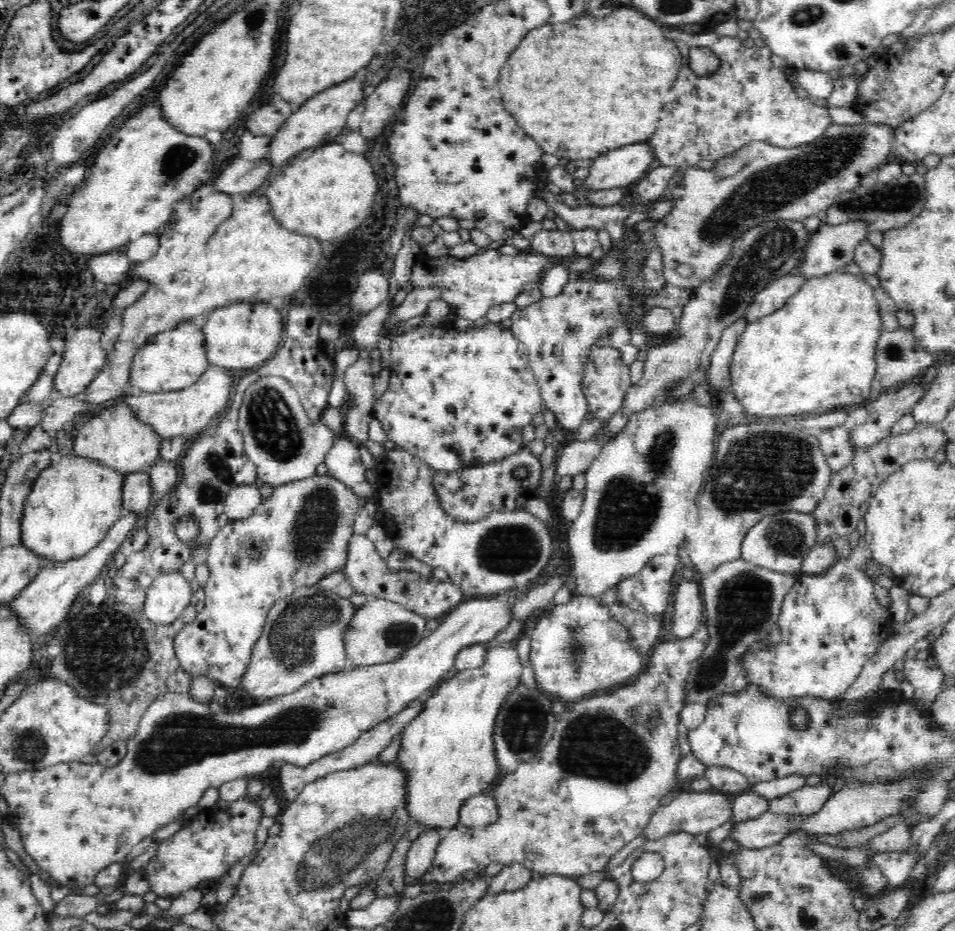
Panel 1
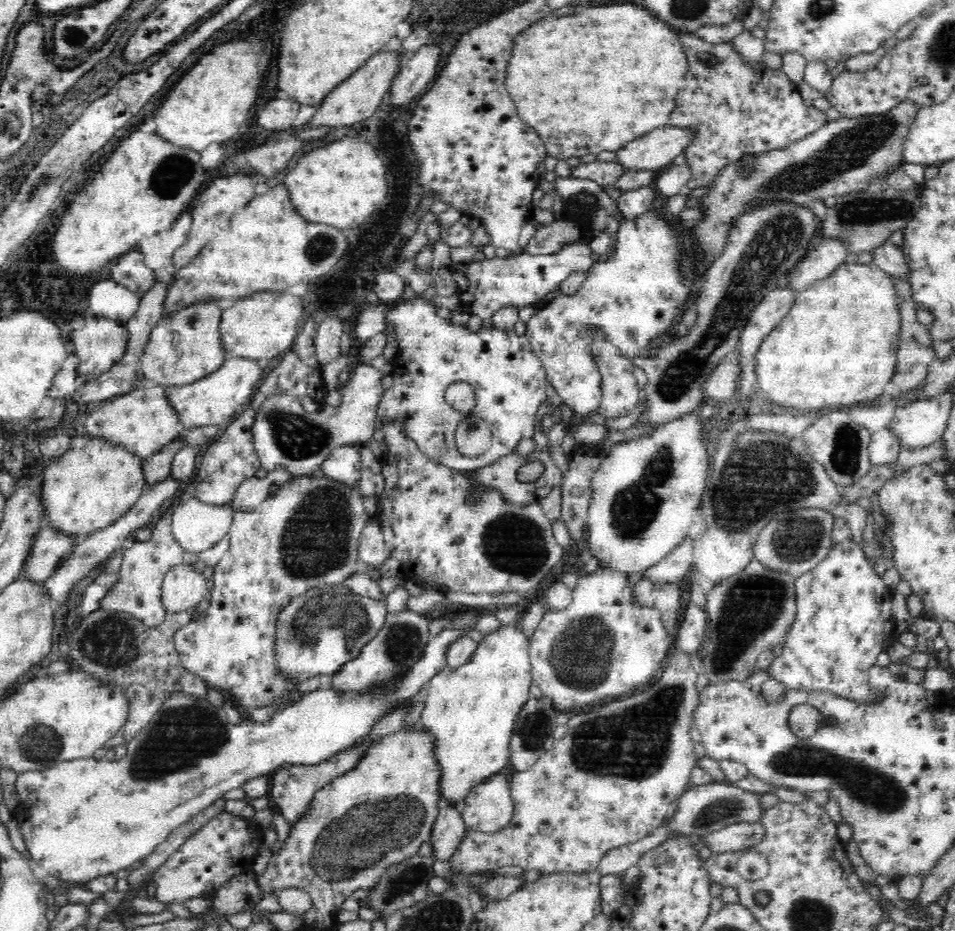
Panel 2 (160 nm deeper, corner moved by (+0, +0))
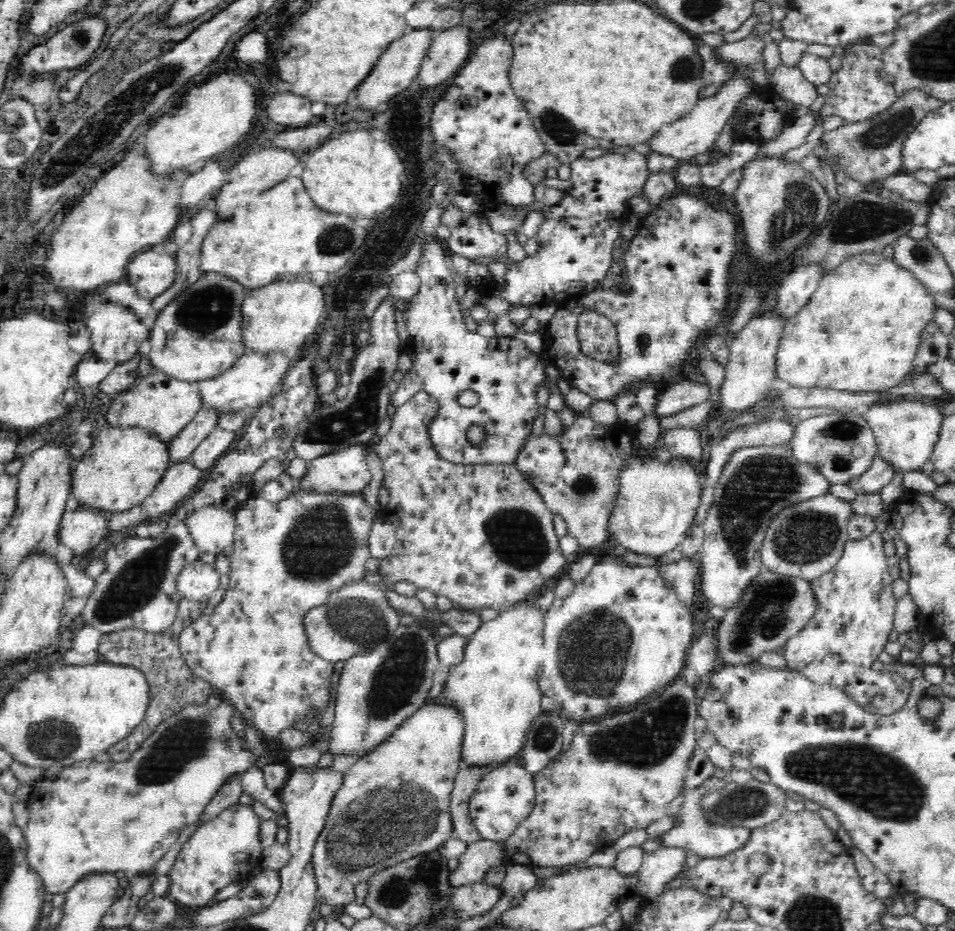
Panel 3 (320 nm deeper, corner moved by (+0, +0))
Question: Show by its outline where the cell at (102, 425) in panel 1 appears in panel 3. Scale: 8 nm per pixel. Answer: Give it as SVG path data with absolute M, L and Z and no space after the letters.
M154 371L137 380L127 391L113 396L112 404L104 414L104 422L112 428L143 430L156 440L168 444L194 418L198 409L200 401L195 384L169 379L162 372Z

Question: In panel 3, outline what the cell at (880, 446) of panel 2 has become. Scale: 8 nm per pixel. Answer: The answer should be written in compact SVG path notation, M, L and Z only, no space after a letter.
M876 452L868 470L858 480L848 482L846 485L853 489L858 496L877 493L884 486L890 484L894 473L896 473L894 465L888 459L882 457L880 453Z

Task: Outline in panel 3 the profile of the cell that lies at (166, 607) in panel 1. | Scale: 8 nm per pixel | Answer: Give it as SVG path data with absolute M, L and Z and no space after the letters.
M194 561L178 571L174 586L180 600L205 605L220 584L220 575L214 565Z

